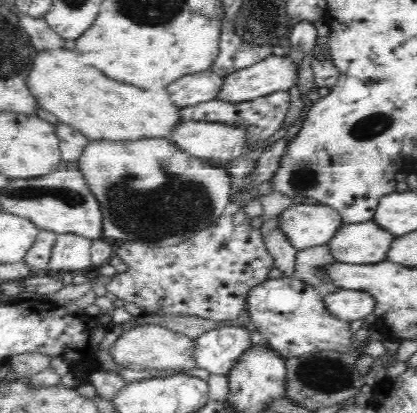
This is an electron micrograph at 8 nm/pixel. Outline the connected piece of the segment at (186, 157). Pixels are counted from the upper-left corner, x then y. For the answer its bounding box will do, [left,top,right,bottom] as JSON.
[76,138,234,245]

